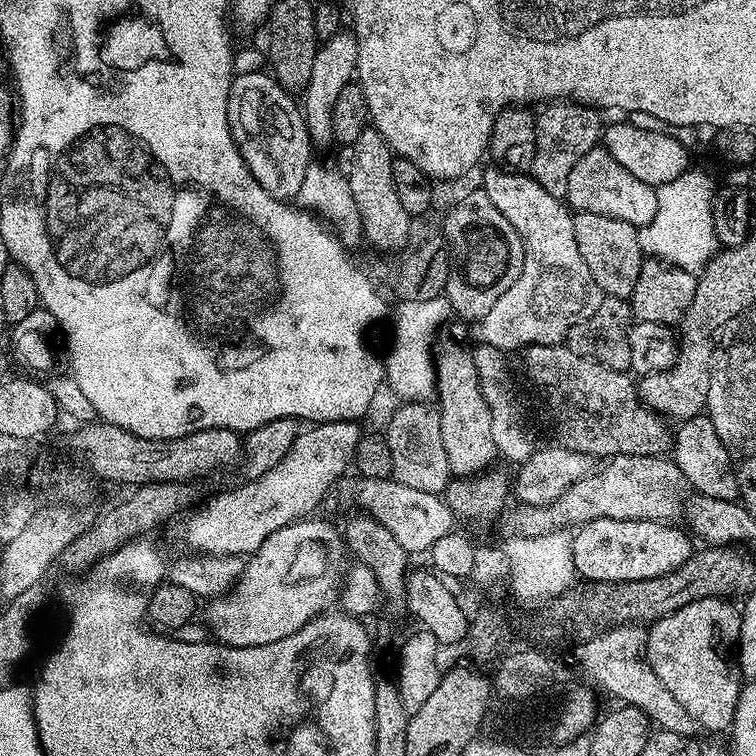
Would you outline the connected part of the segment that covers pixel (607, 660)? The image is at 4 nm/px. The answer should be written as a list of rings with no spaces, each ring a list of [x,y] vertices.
[[[637,622],[634,624],[619,624],[613,628],[607,628],[599,632],[589,640],[579,645],[581,648],[576,652],[576,660],[580,668],[596,684],[601,684],[610,695],[621,705],[629,708],[642,710],[642,714],[648,716],[649,721],[657,729],[683,736],[695,737],[698,726],[686,709],[682,707],[662,686],[662,678],[654,674],[654,670],[646,659],[648,647],[648,628]]]

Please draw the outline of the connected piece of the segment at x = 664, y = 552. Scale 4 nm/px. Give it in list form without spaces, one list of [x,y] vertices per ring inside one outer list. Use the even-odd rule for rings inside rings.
[[[587,520],[575,529],[572,537],[572,561],[577,577],[617,584],[638,578],[658,578],[658,574],[682,566],[682,562],[692,557],[693,537],[683,527],[676,526],[662,520]]]

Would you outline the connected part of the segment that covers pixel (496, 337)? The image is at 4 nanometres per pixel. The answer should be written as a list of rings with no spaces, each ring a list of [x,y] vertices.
[[[499,166],[491,167],[484,172],[482,191],[486,198],[490,198],[490,202],[494,202],[502,218],[506,218],[510,226],[514,226],[518,238],[522,238],[524,261],[522,274],[518,274],[514,286],[510,286],[510,290],[506,290],[506,294],[502,294],[498,302],[494,302],[490,314],[486,314],[486,318],[479,321],[479,339],[499,348],[505,354],[511,354],[515,348],[529,348],[531,344],[564,344],[570,329],[579,320],[590,318],[590,314],[594,314],[594,310],[602,306],[605,297],[598,282],[594,282],[594,274],[590,274],[586,261],[582,259],[582,253],[578,251],[578,241],[574,239],[573,213],[561,197],[546,194],[546,190],[538,186],[538,182],[531,174],[513,172]]]

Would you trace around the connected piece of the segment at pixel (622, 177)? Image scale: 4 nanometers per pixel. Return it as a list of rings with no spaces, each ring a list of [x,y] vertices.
[[[602,146],[591,148],[585,156],[578,158],[574,170],[570,170],[566,200],[576,212],[606,214],[606,218],[622,218],[622,222],[637,226],[652,221],[658,208],[656,188],[634,178],[626,166],[618,166],[616,159]]]

